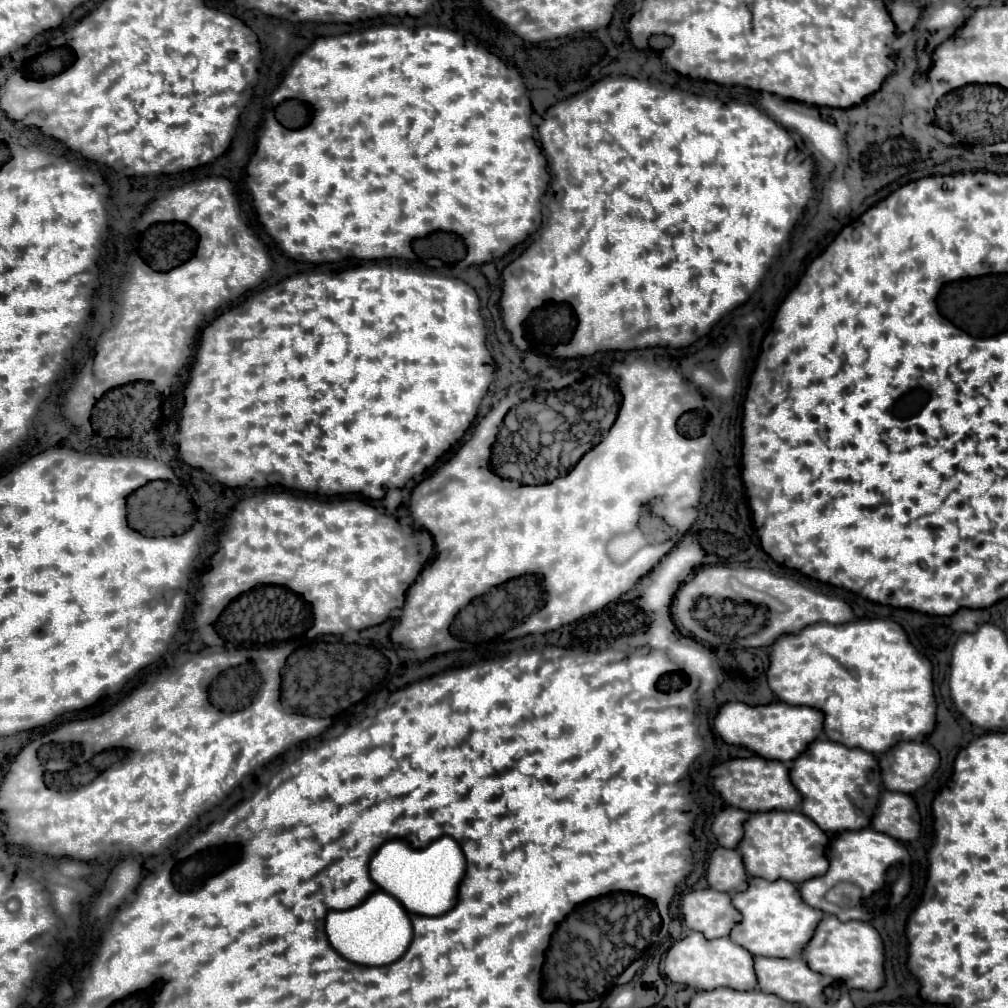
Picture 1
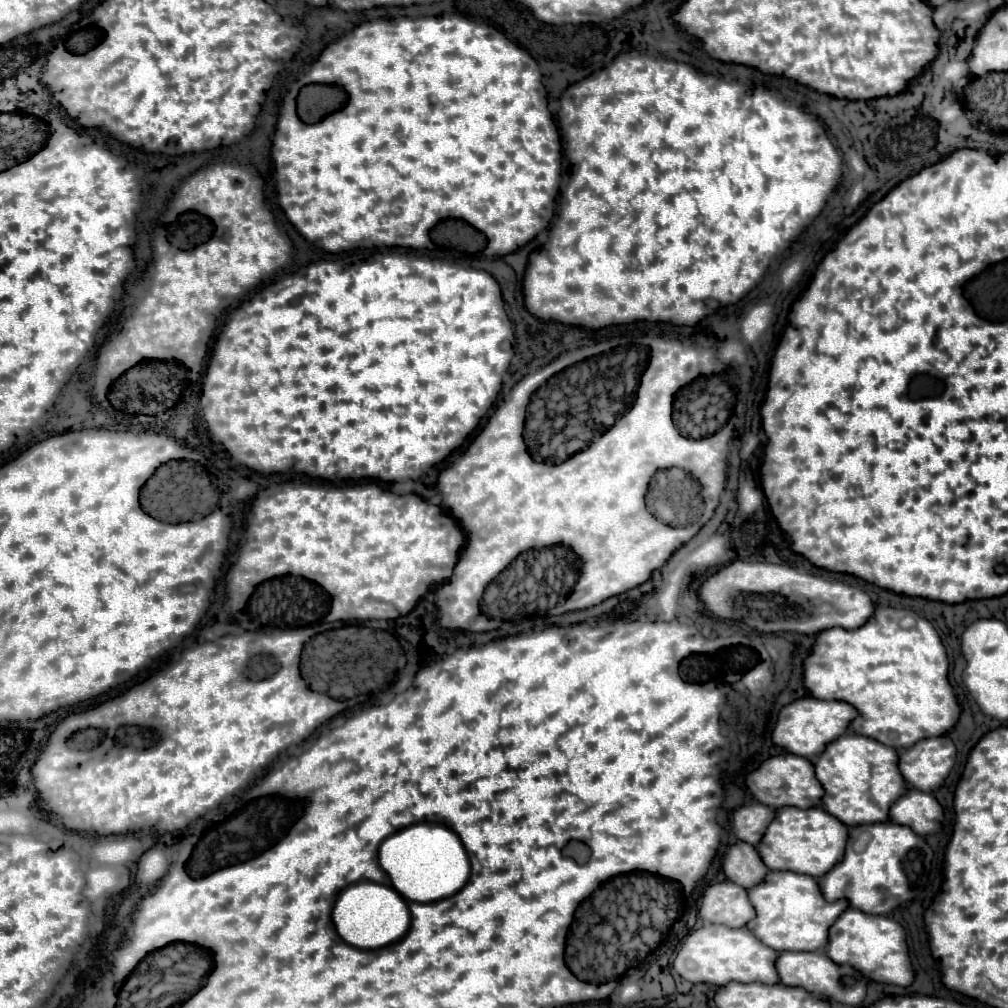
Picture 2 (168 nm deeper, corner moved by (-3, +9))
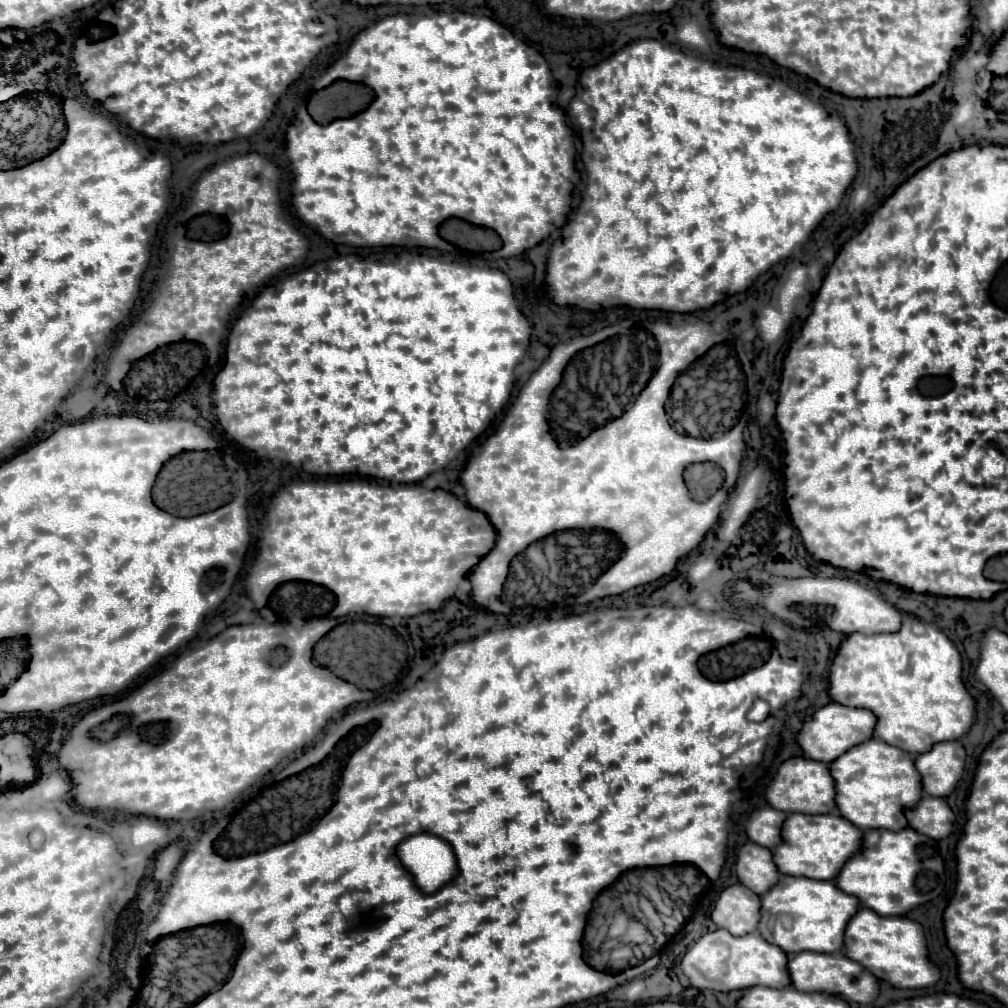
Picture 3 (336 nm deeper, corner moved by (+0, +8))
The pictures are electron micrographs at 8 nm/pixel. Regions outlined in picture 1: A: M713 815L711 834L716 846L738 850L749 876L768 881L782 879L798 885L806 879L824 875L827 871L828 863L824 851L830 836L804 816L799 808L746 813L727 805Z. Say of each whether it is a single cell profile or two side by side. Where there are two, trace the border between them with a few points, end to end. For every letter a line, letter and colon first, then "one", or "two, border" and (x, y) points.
A: two, border (749, 813), (742, 824), (743, 834), (736, 848)

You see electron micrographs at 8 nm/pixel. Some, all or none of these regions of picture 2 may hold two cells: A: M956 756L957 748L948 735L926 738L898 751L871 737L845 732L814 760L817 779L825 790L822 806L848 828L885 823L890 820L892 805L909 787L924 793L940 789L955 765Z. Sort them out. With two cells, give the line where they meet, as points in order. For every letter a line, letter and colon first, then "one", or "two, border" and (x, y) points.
A: two, border (899, 751), (898, 769), (909, 786)

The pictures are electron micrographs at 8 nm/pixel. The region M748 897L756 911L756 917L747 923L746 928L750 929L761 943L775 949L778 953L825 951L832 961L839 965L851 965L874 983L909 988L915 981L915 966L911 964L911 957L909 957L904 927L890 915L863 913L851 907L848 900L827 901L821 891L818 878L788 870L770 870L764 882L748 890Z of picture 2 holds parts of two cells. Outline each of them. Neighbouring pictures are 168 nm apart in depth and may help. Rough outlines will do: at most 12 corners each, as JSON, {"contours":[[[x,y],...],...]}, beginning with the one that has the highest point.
{"contours":[[[768,871],[746,928],[778,953],[825,951],[850,907],[818,878]],[[850,906],[825,952],[874,983],[909,988],[906,931]]]}

